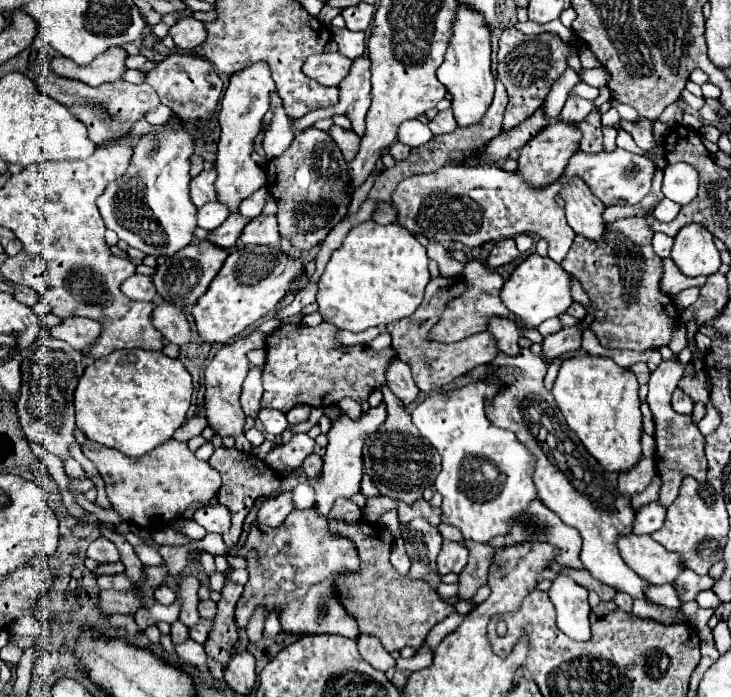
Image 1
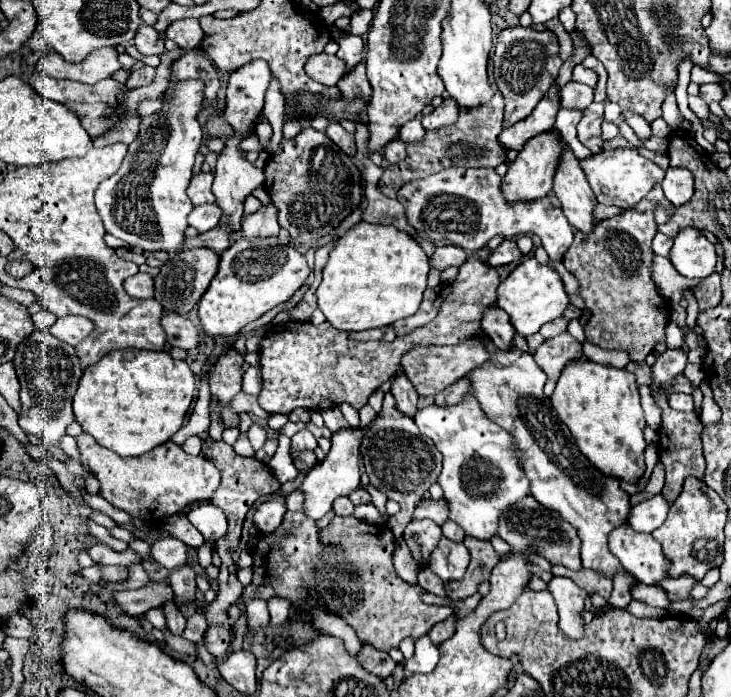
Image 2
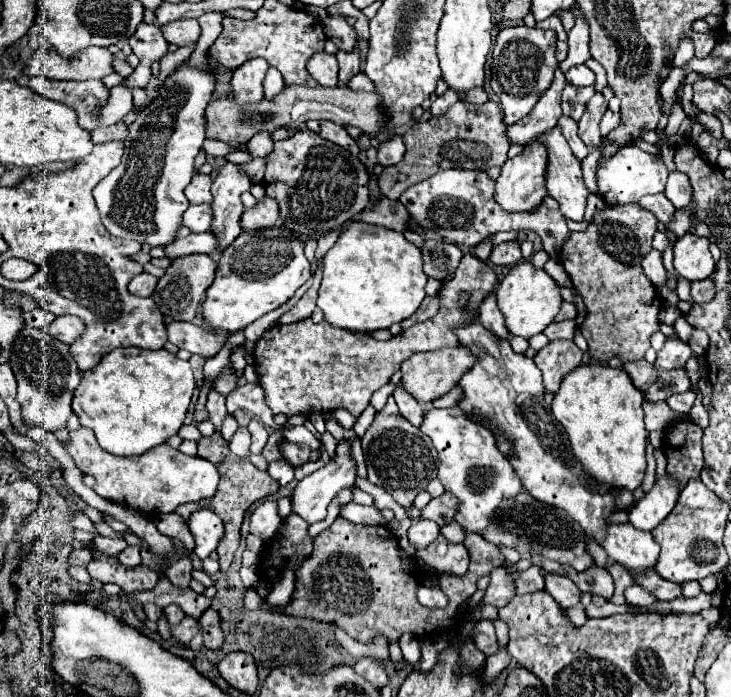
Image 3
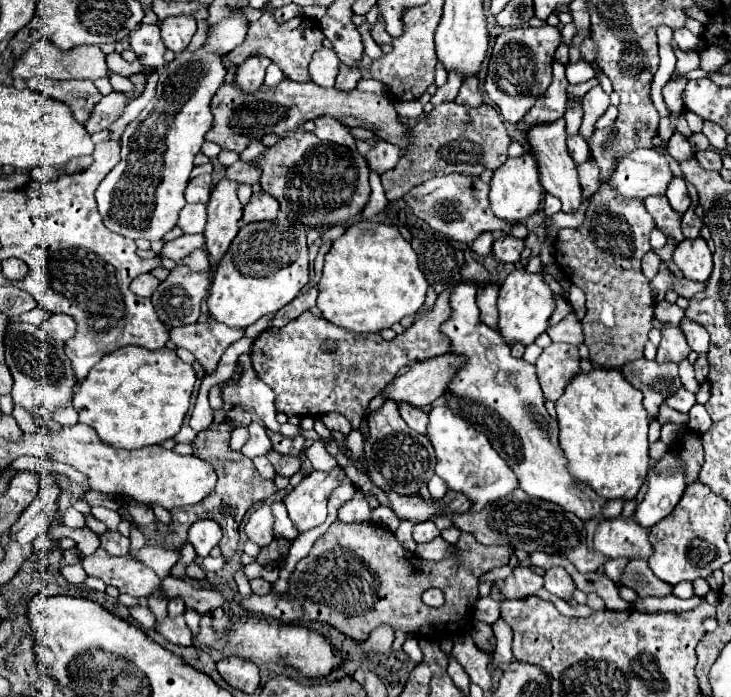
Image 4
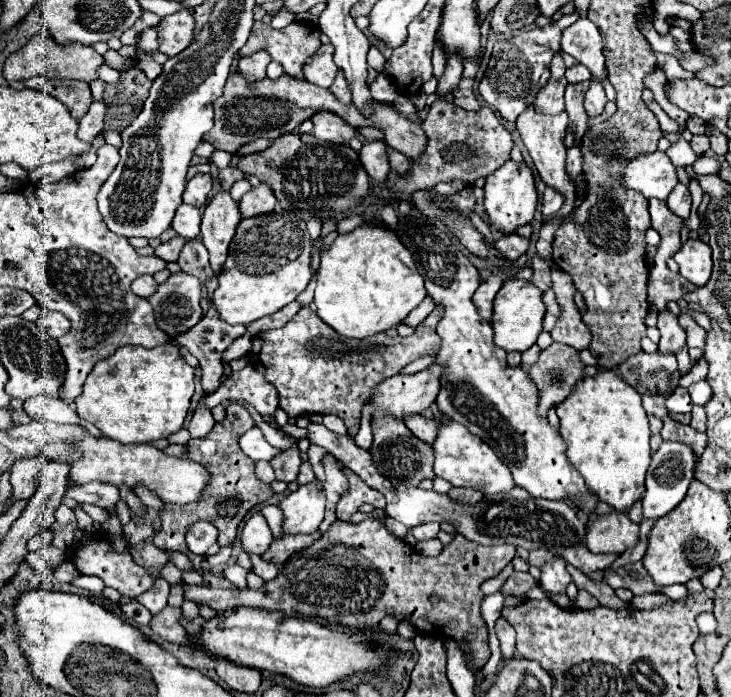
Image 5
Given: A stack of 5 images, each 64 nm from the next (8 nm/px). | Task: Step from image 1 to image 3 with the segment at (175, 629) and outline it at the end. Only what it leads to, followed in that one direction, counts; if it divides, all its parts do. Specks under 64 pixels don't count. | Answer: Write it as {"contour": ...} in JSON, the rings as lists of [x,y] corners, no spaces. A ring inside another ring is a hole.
{"contour":[[[176,604],[166,606],[166,608],[164,608],[164,614],[166,614],[166,620],[168,620],[168,624],[170,624],[170,626],[180,624],[180,620],[186,616],[186,614],[182,612],[182,608],[180,608],[180,606],[176,606]]]}

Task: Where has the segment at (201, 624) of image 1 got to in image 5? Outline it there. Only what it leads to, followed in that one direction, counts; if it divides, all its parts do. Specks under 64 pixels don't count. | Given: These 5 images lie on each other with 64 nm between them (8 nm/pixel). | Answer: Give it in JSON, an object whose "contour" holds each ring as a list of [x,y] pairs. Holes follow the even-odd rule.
{"contour":[[[166,606],[160,614],[152,616],[152,624],[150,628],[162,636],[164,640],[172,642],[172,644],[178,644],[178,646],[186,646],[190,636],[186,632],[186,628],[180,624],[180,618],[182,618],[182,610],[180,608],[170,608]]]}

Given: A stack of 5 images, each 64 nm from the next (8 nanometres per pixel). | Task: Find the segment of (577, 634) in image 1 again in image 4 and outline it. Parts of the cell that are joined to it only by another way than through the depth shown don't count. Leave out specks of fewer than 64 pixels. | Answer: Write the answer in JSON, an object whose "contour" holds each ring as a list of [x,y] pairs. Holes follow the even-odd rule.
{"contour":[[[550,568],[550,570],[546,570],[546,574],[544,574],[544,588],[550,594],[562,598],[564,602],[570,602],[574,598],[574,590],[576,590],[572,578],[562,568]]]}

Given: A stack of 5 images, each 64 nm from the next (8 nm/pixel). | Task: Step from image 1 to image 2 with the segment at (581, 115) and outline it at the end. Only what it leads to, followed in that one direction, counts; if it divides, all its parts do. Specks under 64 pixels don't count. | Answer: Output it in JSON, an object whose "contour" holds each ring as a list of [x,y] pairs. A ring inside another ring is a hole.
{"contour":[[[560,108],[558,116],[556,116],[556,130],[562,134],[562,138],[568,142],[568,146],[572,148],[572,152],[576,154],[576,158],[584,158],[590,154],[588,148],[584,148],[580,144],[580,140],[576,138],[576,124],[582,120],[584,110],[576,110],[576,108]]]}

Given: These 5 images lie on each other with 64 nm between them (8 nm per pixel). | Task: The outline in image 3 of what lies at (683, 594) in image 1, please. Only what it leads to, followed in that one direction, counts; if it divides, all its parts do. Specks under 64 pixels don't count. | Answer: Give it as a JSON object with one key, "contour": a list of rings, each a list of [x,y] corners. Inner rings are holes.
{"contour":[[[630,572],[636,578],[636,584],[644,586],[646,590],[650,588],[660,600],[674,600],[682,596],[682,584],[672,584],[670,580],[664,580],[662,576],[658,576],[656,572],[648,572],[648,574],[636,574]]]}

